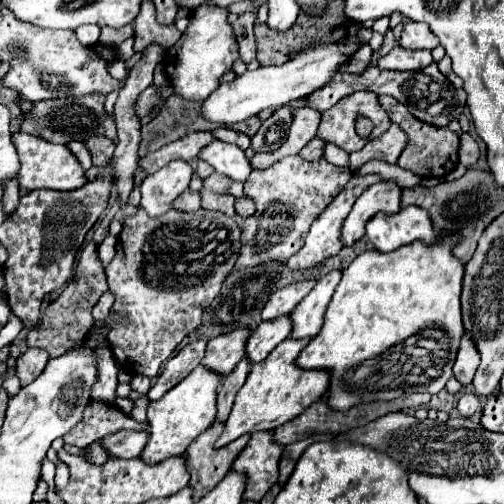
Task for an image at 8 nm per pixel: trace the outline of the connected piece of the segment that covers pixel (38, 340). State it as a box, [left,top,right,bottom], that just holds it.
[28,242,108,358]

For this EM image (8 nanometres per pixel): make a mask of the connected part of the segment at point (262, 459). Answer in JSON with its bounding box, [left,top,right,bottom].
[234,430,284,502]

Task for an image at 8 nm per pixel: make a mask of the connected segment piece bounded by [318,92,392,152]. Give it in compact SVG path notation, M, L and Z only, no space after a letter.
M356 92L356 94L350 94L350 96L344 96L336 106L332 106L330 110L322 112L322 120L320 120L320 126L318 126L318 138L326 140L326 142L332 142L336 144L338 148L346 150L346 152L354 152L354 150L360 150L370 138L360 138L356 134L356 118L358 116L366 116L372 120L374 124L374 130L370 134L370 138L378 138L382 132L386 132L390 128L390 116L384 112L384 106L378 102L378 96L374 92Z

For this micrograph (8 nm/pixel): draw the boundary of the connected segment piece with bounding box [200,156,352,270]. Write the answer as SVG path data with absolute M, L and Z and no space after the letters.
M288 156L264 170L252 170L250 180L246 180L244 184L244 194L256 204L256 212L252 216L240 216L234 210L234 196L216 194L210 190L200 190L202 208L220 210L226 216L234 218L242 228L242 250L234 266L236 270L266 260L288 260L302 248L306 232L316 216L336 198L336 194L346 186L350 178L352 172L332 166L322 158L308 162L300 156Z

